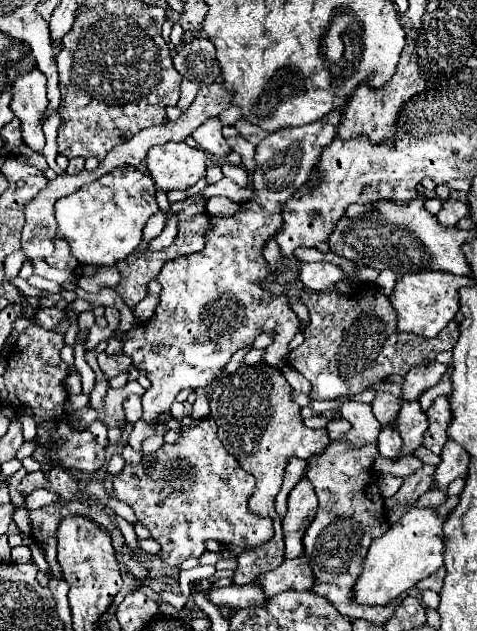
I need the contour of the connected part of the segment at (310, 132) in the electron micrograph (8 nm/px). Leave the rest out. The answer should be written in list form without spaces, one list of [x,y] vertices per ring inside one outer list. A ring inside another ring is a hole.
[[[333,110],[327,116],[323,116],[317,122],[295,126],[295,128],[283,128],[275,134],[269,134],[259,146],[257,146],[257,168],[253,174],[253,188],[257,192],[257,198],[241,204],[239,212],[229,218],[215,218],[211,216],[211,228],[207,228],[207,244],[201,252],[179,256],[175,260],[169,260],[159,276],[157,282],[161,284],[159,304],[155,308],[155,314],[137,328],[131,328],[123,334],[123,354],[127,354],[133,360],[133,366],[137,370],[143,370],[151,382],[151,388],[143,394],[143,420],[155,422],[159,414],[167,412],[173,404],[175,396],[181,390],[195,390],[197,386],[207,388],[209,384],[219,378],[229,362],[229,358],[239,350],[267,330],[277,332],[275,342],[265,348],[267,364],[281,366],[289,354],[289,342],[299,332],[299,318],[289,306],[289,298],[285,294],[273,294],[267,292],[263,286],[263,280],[271,274],[267,260],[263,258],[263,246],[267,240],[275,236],[275,230],[281,226],[281,206],[285,200],[293,196],[293,192],[303,186],[313,168],[319,162],[319,156],[327,144],[335,138],[335,128],[339,126],[343,110]]]

